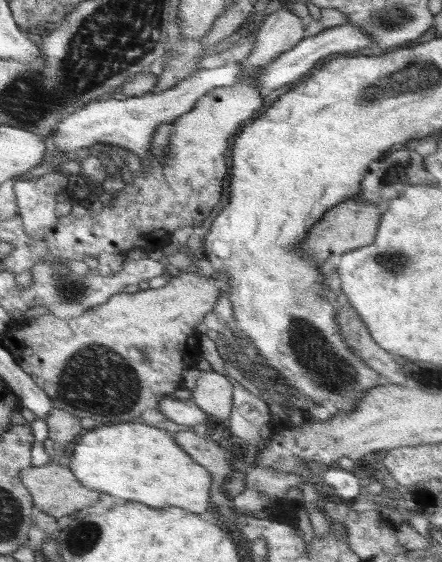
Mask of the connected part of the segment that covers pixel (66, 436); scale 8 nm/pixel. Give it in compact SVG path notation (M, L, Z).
M55 407L49 411L45 422L48 426L48 438L53 440L58 448L73 442L73 438L78 438L77 434L82 434L83 427L81 427L80 418Z

